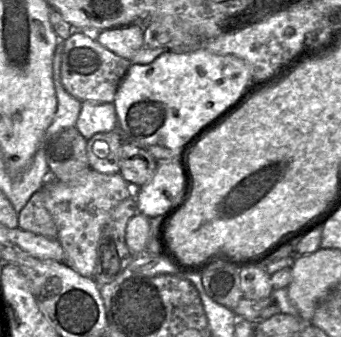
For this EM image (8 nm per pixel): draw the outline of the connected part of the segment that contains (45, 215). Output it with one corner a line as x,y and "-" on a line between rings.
44,185
30,197
19,212
18,227
51,239
57,239
57,226
45,206

